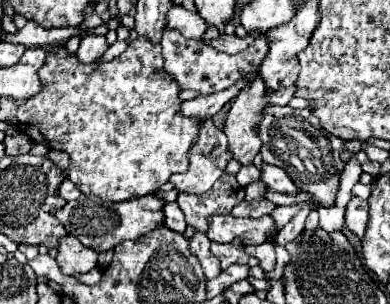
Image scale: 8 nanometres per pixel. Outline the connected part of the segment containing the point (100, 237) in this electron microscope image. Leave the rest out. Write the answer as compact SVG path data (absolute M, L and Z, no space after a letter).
M82 194L78 200L68 202L62 210L58 210L58 220L64 224L68 234L76 236L84 246L94 248L96 252L112 250L116 244L124 240L138 240L162 226L162 206L164 202L156 194L146 194L142 198L132 198L118 204L108 204L98 196Z

